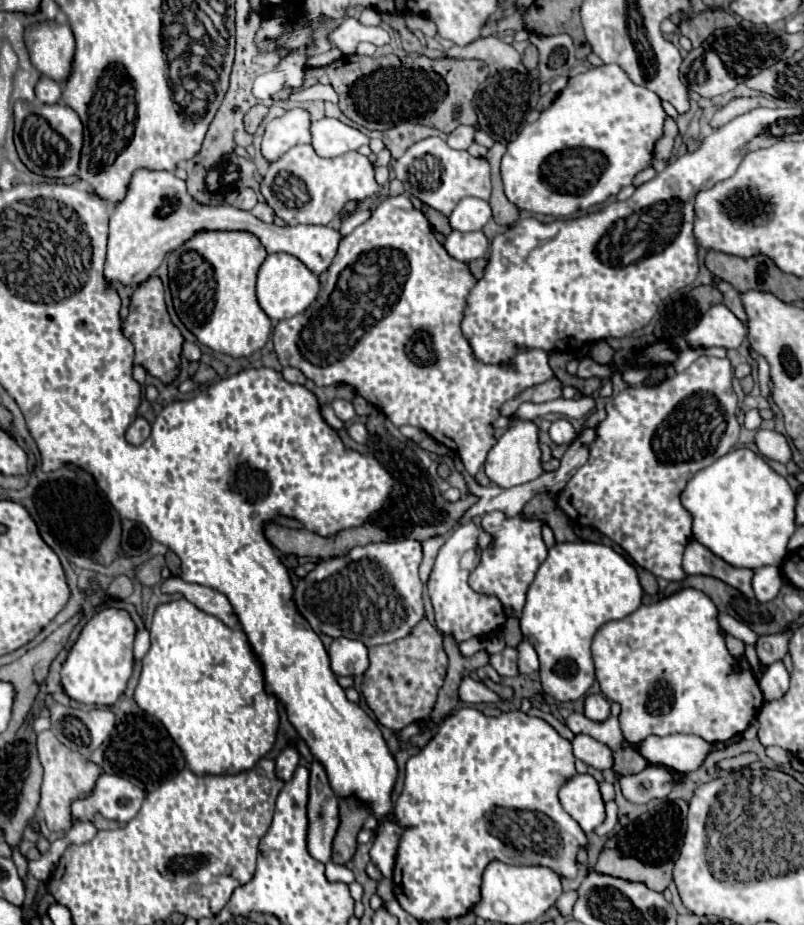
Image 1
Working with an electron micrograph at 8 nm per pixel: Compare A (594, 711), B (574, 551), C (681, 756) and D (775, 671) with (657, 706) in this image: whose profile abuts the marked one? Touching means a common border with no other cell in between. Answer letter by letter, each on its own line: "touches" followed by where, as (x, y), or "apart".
A: touches (605, 696)
B: touches (595, 634)
C: touches (674, 733)
D: touches (761, 691)

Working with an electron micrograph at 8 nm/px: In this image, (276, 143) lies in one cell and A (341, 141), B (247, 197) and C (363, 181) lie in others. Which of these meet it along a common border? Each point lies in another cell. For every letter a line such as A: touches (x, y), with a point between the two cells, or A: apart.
A: touches (310, 134)
B: apart
C: touches (287, 151)

